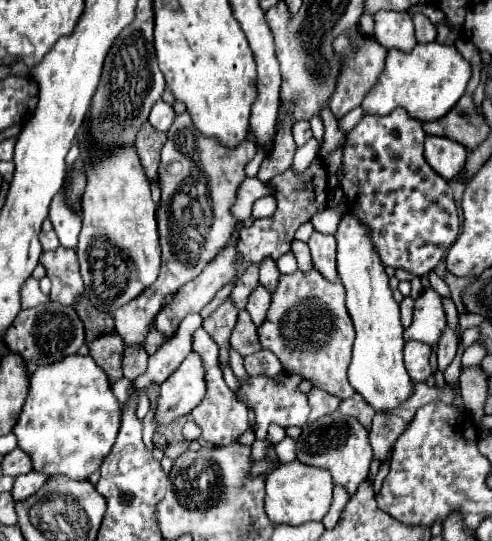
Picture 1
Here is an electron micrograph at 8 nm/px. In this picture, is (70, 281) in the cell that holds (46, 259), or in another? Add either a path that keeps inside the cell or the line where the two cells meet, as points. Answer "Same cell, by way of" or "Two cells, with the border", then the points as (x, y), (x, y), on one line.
Same cell, by way of (57, 272)

